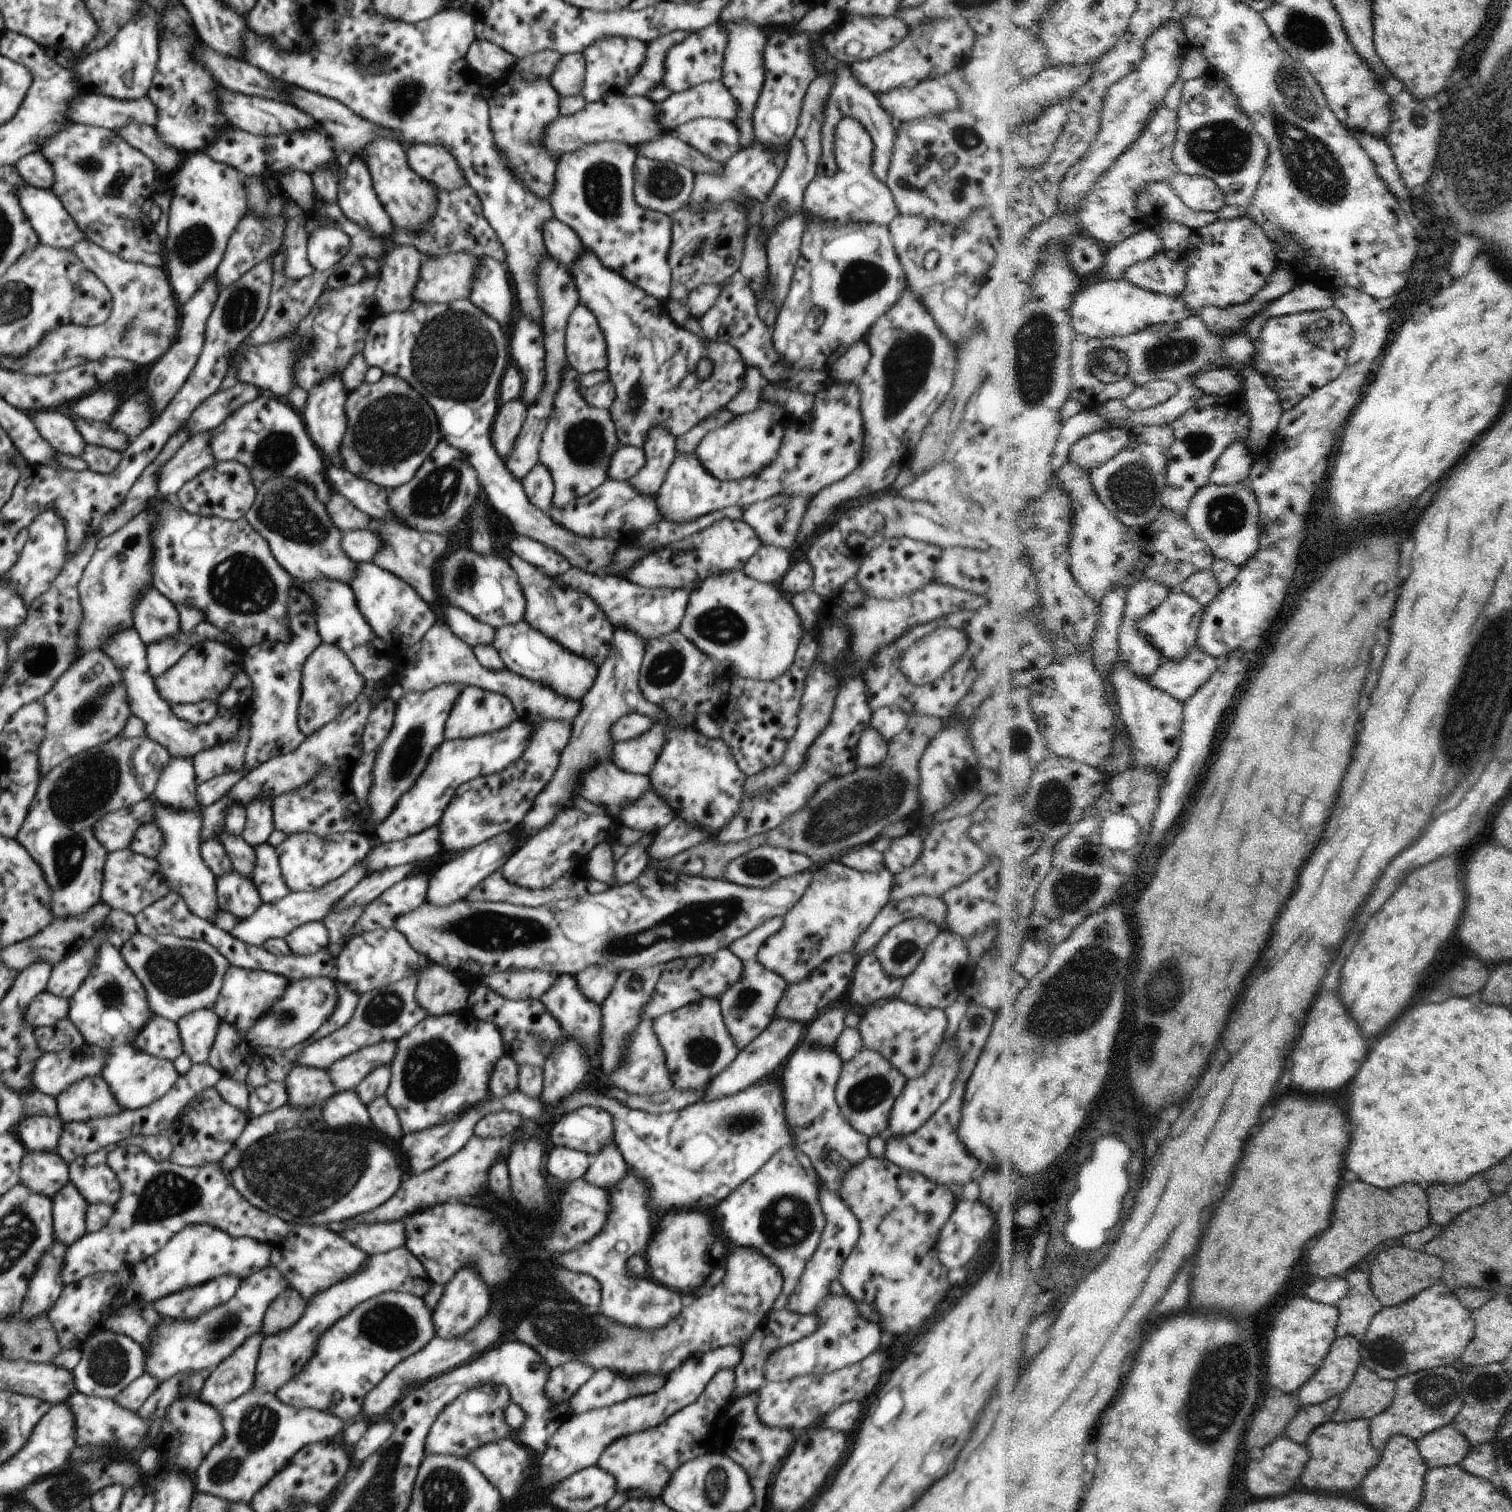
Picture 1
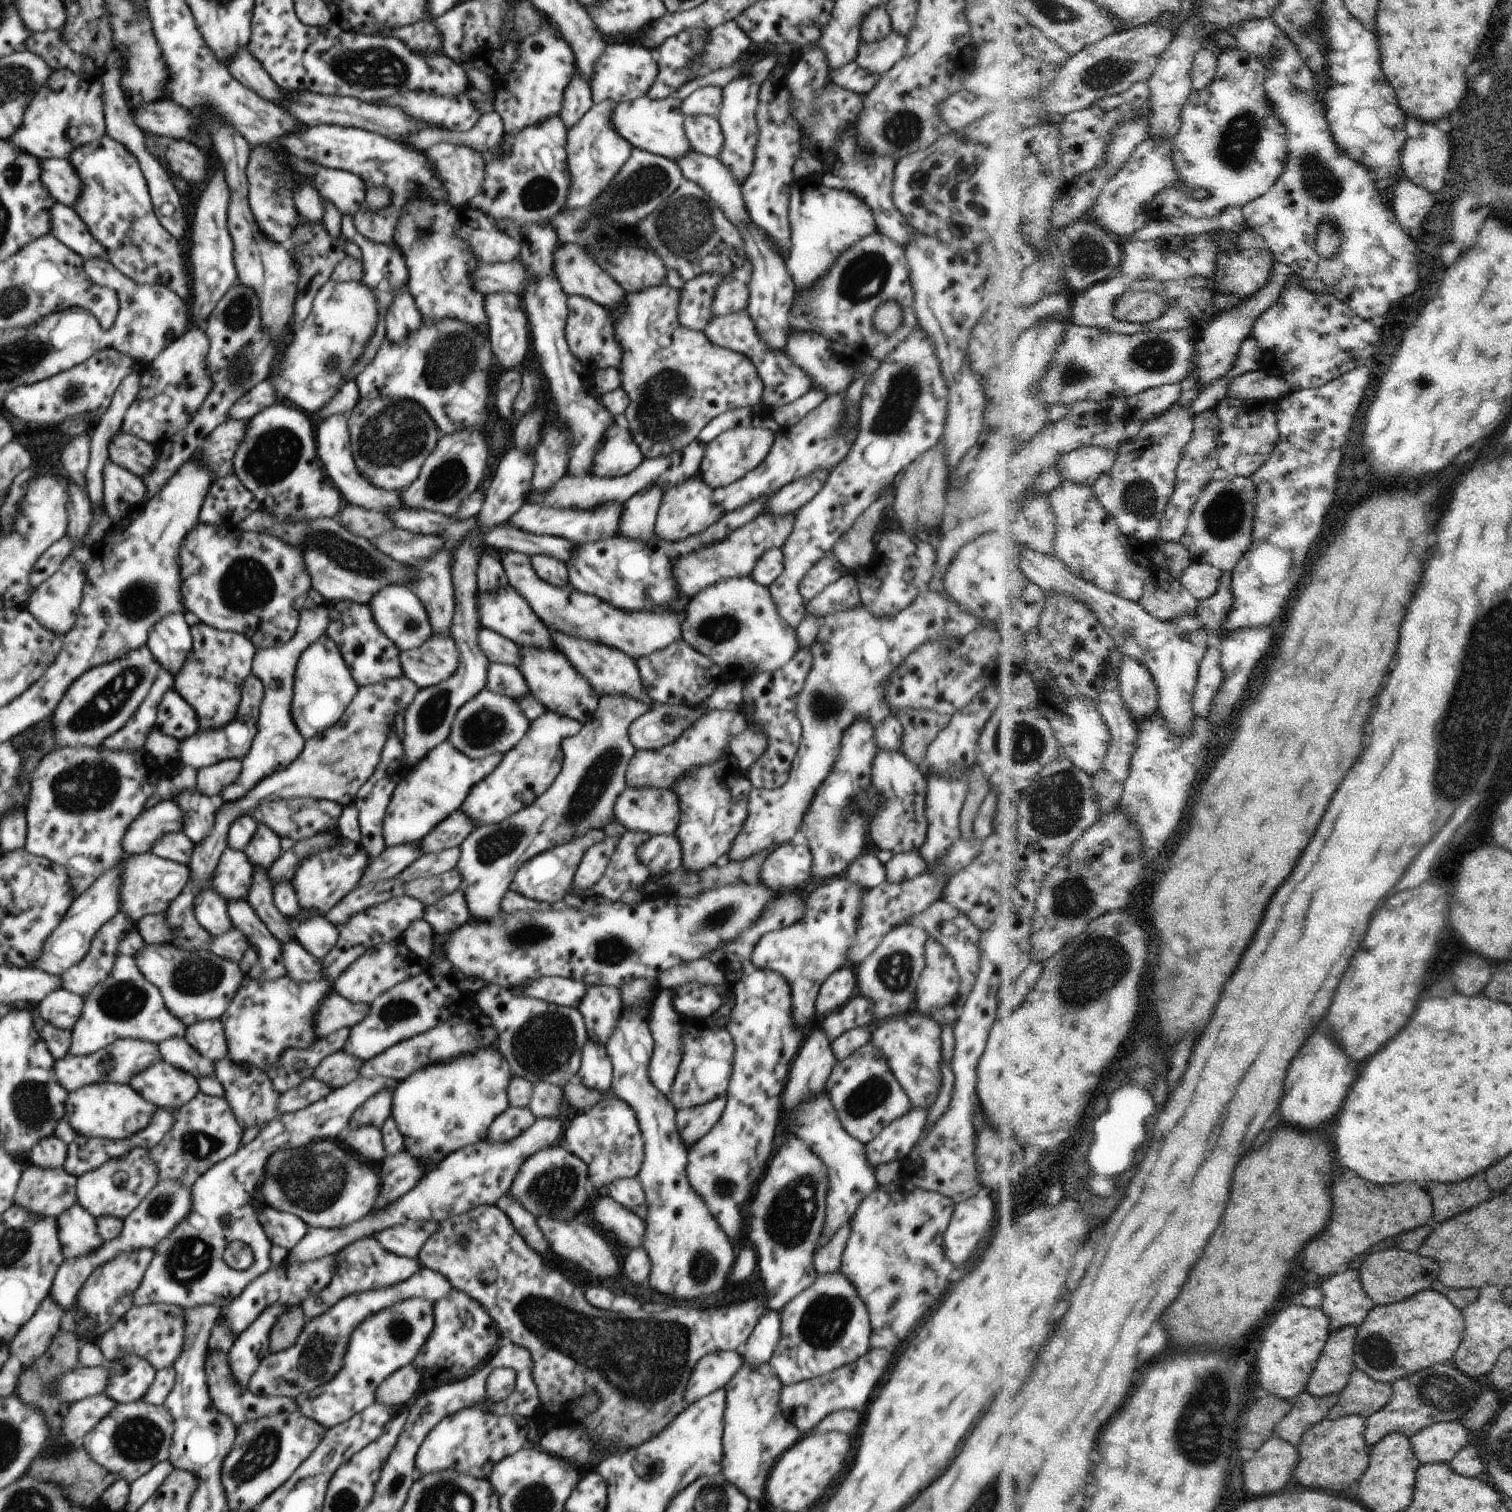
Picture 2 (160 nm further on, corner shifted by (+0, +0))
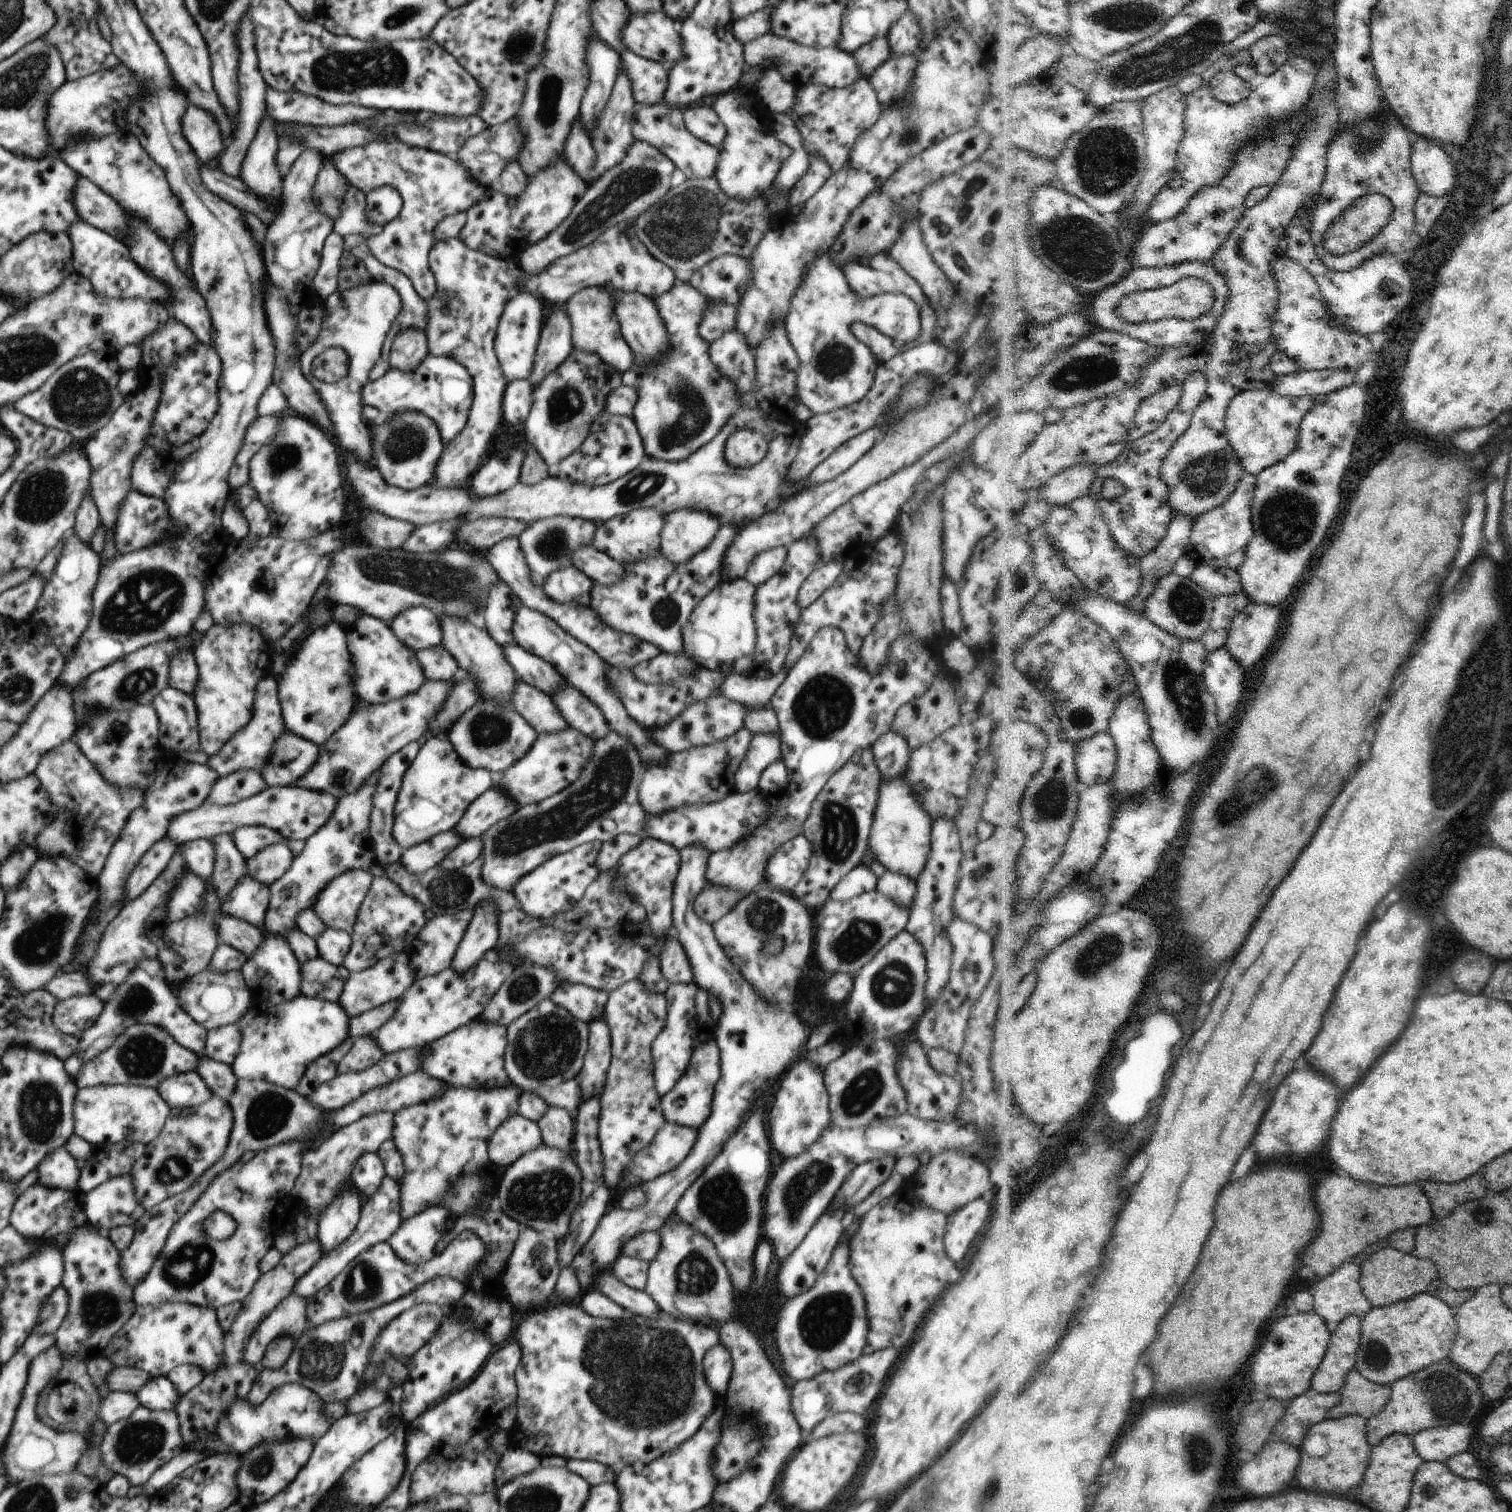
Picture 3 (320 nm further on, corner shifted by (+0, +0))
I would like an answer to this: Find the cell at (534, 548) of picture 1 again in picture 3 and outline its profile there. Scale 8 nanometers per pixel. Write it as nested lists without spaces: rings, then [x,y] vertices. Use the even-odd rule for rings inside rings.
[[[577,565],[551,572],[542,589],[548,597],[557,603],[588,606],[592,586],[594,586],[592,580]]]

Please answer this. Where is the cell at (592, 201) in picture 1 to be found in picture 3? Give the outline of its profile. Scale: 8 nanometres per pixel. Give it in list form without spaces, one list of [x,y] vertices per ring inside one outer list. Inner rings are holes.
[[[620,66],[616,82],[614,83],[614,90],[611,92],[604,112],[599,116],[597,126],[593,129],[593,134],[590,135],[592,146],[597,154],[594,164],[595,167],[592,170],[594,180],[598,180],[598,178],[608,172],[614,165],[617,165],[626,156],[628,149],[635,141],[632,132],[634,124],[633,114],[638,104],[635,102],[632,94],[632,83],[629,79],[629,74],[625,68]]]

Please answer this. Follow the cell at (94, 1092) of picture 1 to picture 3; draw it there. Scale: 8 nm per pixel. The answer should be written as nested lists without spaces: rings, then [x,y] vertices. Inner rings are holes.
[[[96,1085],[77,1089],[73,1117],[75,1134],[94,1147],[106,1147],[119,1142],[140,1143],[143,1146],[158,1138],[170,1114],[171,1106],[152,1087],[136,1085]]]

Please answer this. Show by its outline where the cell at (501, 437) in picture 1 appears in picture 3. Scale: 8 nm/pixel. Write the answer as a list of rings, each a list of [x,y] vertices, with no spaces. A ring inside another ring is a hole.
[[[556,304],[542,329],[542,340],[539,340],[534,368],[528,378],[533,390],[544,375],[556,370],[572,352],[573,342],[570,334],[568,310],[564,308],[564,304]]]

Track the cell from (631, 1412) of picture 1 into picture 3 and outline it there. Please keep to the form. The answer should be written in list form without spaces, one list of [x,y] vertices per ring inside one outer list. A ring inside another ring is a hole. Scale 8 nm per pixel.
[[[720,1343],[711,1346],[704,1355],[703,1359],[704,1375],[708,1384],[712,1386],[712,1390],[716,1390],[718,1394],[726,1394],[728,1388],[728,1380],[732,1376],[732,1358],[730,1352]]]

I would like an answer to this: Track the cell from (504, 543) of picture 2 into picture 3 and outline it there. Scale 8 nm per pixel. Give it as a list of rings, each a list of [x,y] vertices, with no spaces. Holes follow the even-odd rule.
[[[593,546],[584,547],[580,553],[574,552],[573,558],[576,558],[573,560],[573,564],[582,566],[581,571],[602,586],[618,584],[624,578],[624,574],[622,574],[624,566],[620,562],[612,560],[606,553],[598,552]],[[580,558],[582,558],[582,564],[580,564]]]

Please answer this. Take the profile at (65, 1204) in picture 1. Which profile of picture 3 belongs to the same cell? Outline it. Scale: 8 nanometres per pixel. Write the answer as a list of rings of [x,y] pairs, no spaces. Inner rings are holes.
[[[90,1222],[71,1231],[73,1238],[62,1252],[64,1278],[62,1286],[68,1293],[68,1314],[64,1317],[59,1329],[55,1332],[55,1344],[64,1357],[77,1357],[80,1362],[106,1355],[114,1338],[123,1330],[123,1326],[134,1314],[137,1307],[133,1301],[133,1286],[123,1277],[120,1266],[121,1252],[114,1243],[98,1232]]]

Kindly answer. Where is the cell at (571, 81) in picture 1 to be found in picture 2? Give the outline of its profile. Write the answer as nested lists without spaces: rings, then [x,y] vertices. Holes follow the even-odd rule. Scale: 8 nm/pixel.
[[[579,69],[575,71],[570,88],[567,87],[564,93],[564,106],[560,112],[560,118],[564,126],[570,130],[572,126],[578,124],[584,114],[591,109],[593,98],[591,97],[591,88],[585,79],[579,74]]]

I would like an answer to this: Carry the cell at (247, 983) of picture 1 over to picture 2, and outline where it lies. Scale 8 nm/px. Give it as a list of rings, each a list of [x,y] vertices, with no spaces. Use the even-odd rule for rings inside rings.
[[[288,975],[270,982],[244,978],[243,986],[221,1018],[230,1060],[266,1072],[279,1062],[284,1051],[310,1047],[318,1040],[315,1015],[331,990],[332,983],[324,979],[298,984]]]

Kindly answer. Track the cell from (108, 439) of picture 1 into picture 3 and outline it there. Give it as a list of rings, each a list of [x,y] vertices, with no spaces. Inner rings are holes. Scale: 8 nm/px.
[[[145,448],[132,467],[134,490],[151,497],[164,498],[166,488],[173,483],[177,465],[174,459],[170,460],[168,453],[162,454],[155,448]]]

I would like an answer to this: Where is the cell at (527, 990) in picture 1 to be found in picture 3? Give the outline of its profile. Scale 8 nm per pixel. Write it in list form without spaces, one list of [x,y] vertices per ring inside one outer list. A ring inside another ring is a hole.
[[[563,982],[552,993],[550,1000],[563,1006],[574,1018],[588,1024],[603,1016],[608,997],[606,991],[582,983]]]

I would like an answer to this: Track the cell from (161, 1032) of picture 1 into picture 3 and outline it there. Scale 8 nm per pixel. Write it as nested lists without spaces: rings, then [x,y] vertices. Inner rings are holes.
[[[200,1055],[196,1072],[204,1079],[214,1096],[229,1104],[230,1097],[236,1090],[238,1080],[230,1065]]]

